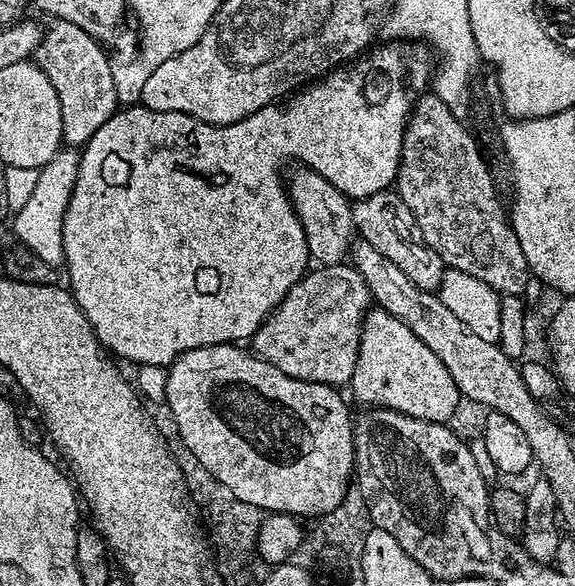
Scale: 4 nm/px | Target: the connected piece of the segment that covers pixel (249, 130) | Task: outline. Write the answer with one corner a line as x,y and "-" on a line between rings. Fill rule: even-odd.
422,42
386,43
390,44
379,43
371,47
365,54
327,72
325,76
305,85
281,102
264,106
243,120
237,120
235,124
209,124
179,112
157,112
141,106
126,106
110,116
108,122
104,122
104,126
96,130
96,134
92,134
92,138
80,152
76,186
64,214
62,245
64,269
70,275
68,287
107,353
113,354
119,361
131,360
134,366
169,366
176,357
188,350
213,344
246,342
254,337
258,327
278,307
288,290
292,290
292,286
296,286
306,275
311,263
308,242
304,238
304,226
290,202
284,176
278,173
278,167
286,159
298,160
294,162
328,178
328,182
332,182
332,186
351,201
385,192
395,183
398,164
401,162
402,139
411,109
415,100
427,91
432,80
432,52

